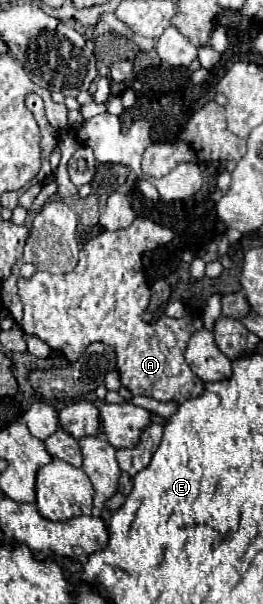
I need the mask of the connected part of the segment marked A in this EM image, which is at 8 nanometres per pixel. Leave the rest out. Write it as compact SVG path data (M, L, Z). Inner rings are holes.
M137 217L131 223L131 227L119 231L103 231L97 237L93 237L89 243L85 243L85 247L81 249L81 259L71 273L51 275L47 271L35 271L35 275L29 279L21 277L17 281L19 299L25 307L21 329L25 333L37 335L45 343L49 343L51 349L65 354L70 363L77 361L93 341L101 341L113 347L117 355L117 371L121 375L121 383L133 395L145 395L157 401L173 401L173 403L183 403L195 395L201 395L203 381L185 363L187 339L203 327L201 317L197 315L187 315L181 319L161 317L153 325L145 323L141 317L149 303L149 287L145 283L145 275L141 269L143 267L141 253L167 244L171 239L173 239L172 229L161 227L149 219Z

